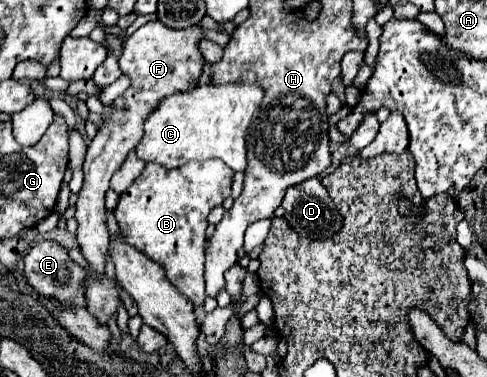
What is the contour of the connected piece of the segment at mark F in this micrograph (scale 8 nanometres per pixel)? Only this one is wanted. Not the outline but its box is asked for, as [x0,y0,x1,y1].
[75,20,205,324]

